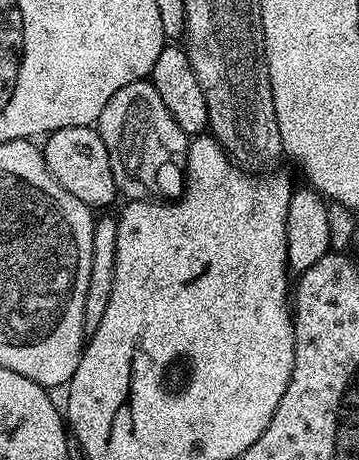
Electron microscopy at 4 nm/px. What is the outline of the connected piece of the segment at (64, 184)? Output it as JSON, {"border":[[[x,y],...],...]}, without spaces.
{"border":[[[69,126],[53,130],[45,135],[43,142],[46,143],[41,143],[40,149],[48,172],[60,184],[60,188],[64,188],[64,192],[72,192],[76,200],[91,208],[110,206],[114,198],[119,197],[108,148],[104,148],[104,140],[94,126]]]}

